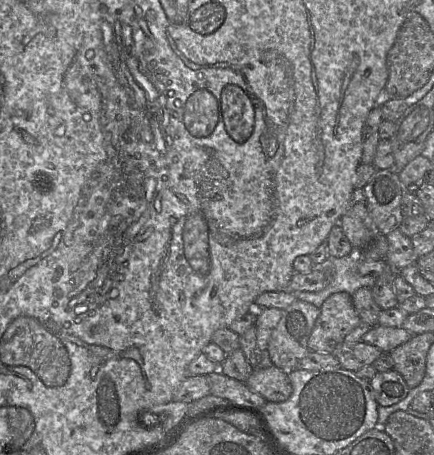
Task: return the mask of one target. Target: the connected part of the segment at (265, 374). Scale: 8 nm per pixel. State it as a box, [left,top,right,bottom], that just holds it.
[245,365,293,402]

